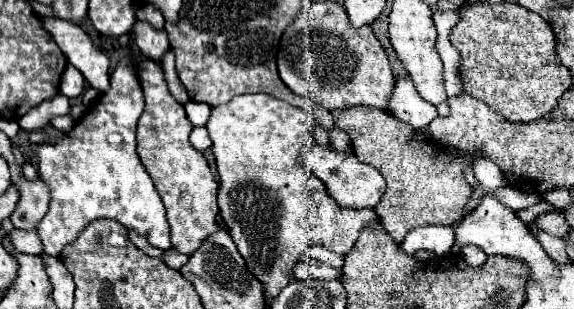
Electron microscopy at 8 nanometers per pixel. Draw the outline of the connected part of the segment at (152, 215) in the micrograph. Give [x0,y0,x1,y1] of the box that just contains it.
[37,54,171,258]

